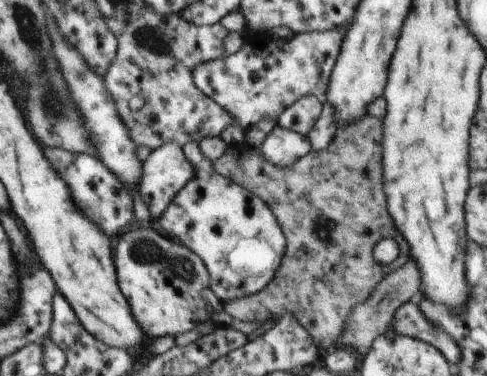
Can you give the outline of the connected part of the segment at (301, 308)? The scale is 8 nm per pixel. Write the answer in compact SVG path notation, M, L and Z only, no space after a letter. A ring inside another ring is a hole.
M367 115L344 126L339 124L335 140L327 151L313 151L293 167L276 167L272 160L268 160L268 156L264 156L262 148L244 143L229 147L222 158L212 161L214 170L220 176L244 185L268 204L286 238L286 254L275 280L256 295L242 298L237 303L225 303L225 312L228 315L242 322L259 325L271 320L279 321L288 315L296 316L296 320L300 320L300 324L312 334L312 340L322 354L337 346L338 340L347 331L352 312L356 312L356 308L364 300L368 300L376 287L392 272L410 260L410 244L394 226L388 210L388 196L384 192L382 140L384 122L376 116ZM384 238L394 240L402 248L400 258L397 257L390 264L380 264L380 260L376 260L376 244L380 244L380 240Z

